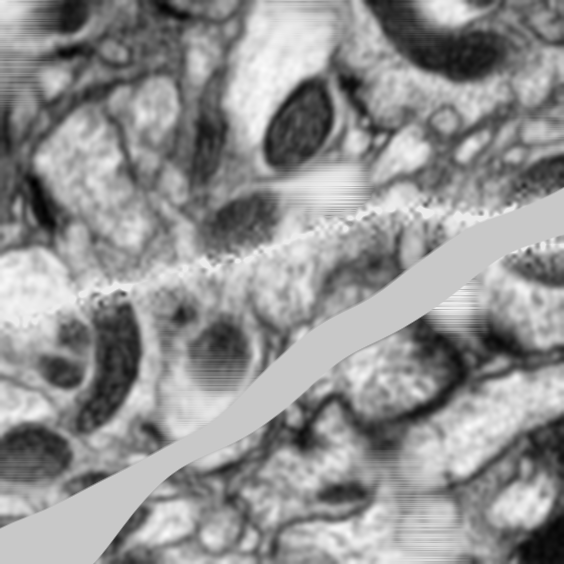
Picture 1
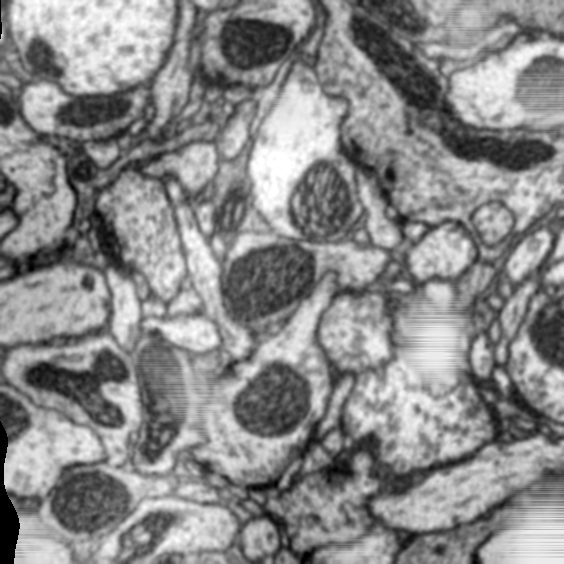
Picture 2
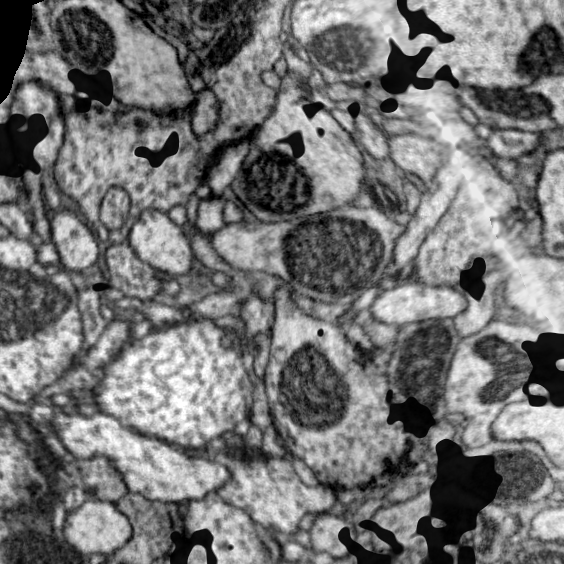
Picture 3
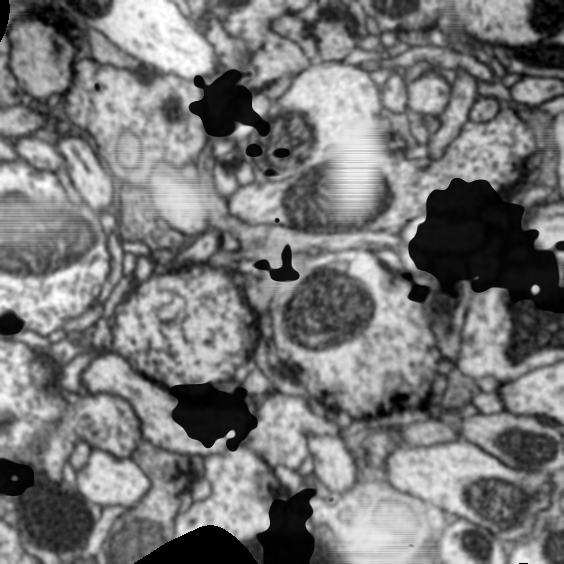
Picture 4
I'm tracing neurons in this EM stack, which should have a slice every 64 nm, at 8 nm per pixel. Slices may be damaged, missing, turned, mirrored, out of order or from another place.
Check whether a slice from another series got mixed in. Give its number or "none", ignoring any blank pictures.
none

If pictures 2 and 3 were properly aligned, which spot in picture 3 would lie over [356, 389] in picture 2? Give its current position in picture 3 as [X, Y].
[243, 380]

